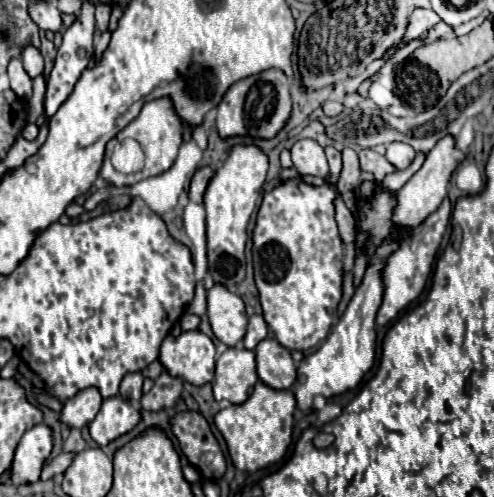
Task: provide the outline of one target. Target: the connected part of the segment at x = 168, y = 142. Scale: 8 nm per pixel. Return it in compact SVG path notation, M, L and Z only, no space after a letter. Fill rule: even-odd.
M160 98L160 100L152 100L148 104L144 104L144 108L140 110L140 114L136 116L136 120L132 120L124 130L118 132L118 136L114 138L114 142L108 144L106 148L106 156L104 156L104 164L102 164L102 170L100 170L100 176L104 178L104 182L108 186L114 186L114 188L126 188L126 186L132 186L140 180L146 180L146 178L152 178L152 176L158 176L162 172L166 172L174 160L176 160L176 154L178 154L178 148L182 144L182 124L180 124L180 118L176 116L172 104L168 98ZM122 138L134 138L140 142L144 154L146 154L146 160L144 160L144 168L136 174L120 174L112 168L110 164L110 154L112 154L112 146L116 140L122 140Z

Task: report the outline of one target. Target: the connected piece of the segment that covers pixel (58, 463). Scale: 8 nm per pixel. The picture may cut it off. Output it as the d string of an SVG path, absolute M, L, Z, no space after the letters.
M62 452L62 454L58 454L48 466L42 468L42 480L52 478L54 474L62 474L62 472L66 472L66 468L72 464L74 456L76 456L74 452Z

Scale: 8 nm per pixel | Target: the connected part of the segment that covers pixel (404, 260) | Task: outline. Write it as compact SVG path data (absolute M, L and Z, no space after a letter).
M444 198L438 210L432 212L418 228L410 230L410 234L402 240L400 248L388 258L386 268L384 268L384 302L376 316L378 326L388 326L402 310L406 310L414 302L414 298L422 294L426 280L432 272L436 254L438 254L438 246L442 242L442 234L450 222L450 212L452 212L452 204L448 198Z

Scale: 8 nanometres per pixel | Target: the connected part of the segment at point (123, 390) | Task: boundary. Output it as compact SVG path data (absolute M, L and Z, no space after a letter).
M130 372L128 376L124 376L124 380L120 384L120 396L136 404L142 396L142 380L144 380L144 376L140 372Z

